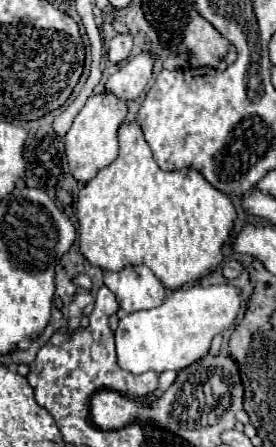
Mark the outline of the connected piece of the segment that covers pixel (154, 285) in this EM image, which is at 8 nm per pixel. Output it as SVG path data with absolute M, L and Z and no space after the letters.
M146 265L126 267L122 271L104 271L104 285L118 297L118 305L126 313L152 309L160 305L166 295L164 285Z

